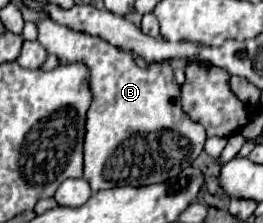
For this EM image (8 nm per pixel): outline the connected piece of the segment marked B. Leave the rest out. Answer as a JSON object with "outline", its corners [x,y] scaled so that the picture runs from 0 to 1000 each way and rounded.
{"outline":[[[190,76],[137,94],[137,121],[152,202],[167,202],[183,247],[213,247],[228,291],[319,283],[342,309],[335,372],[350,399],[350,471],[335,480],[319,605],[319,803],[335,812],[350,857],[426,848],[456,830],[548,839],[624,821],[669,794],[715,731],[730,731],[768,686],[783,632],[776,570],[760,552],[722,543],[692,498],[684,390],[654,363],[654,300],[639,274],[570,283],[563,300],[517,300],[510,256],[487,229],[449,220],[380,166],[259,130],[251,112],[228,112]]]}

